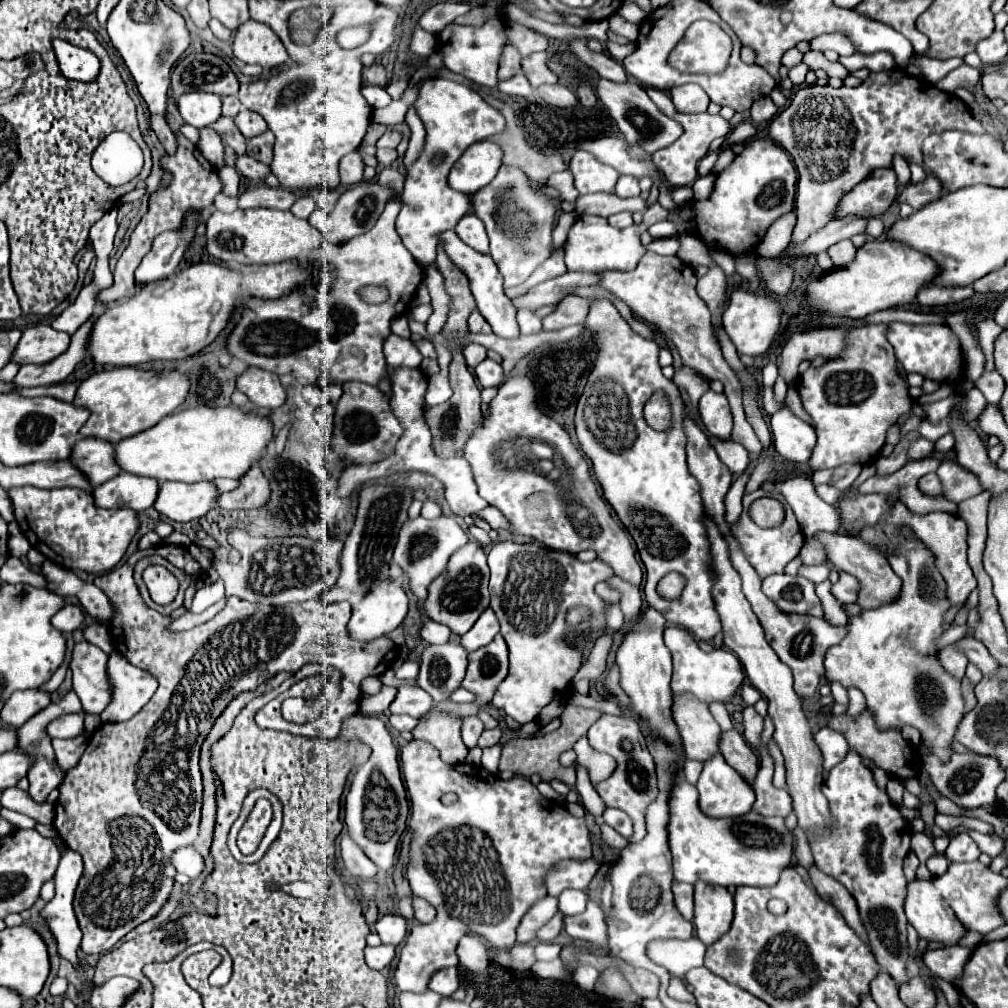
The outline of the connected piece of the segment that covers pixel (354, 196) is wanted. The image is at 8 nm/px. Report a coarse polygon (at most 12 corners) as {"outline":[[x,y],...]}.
{"outline":[[360,182],[332,212],[326,240],[340,244],[368,232],[394,190]]}

